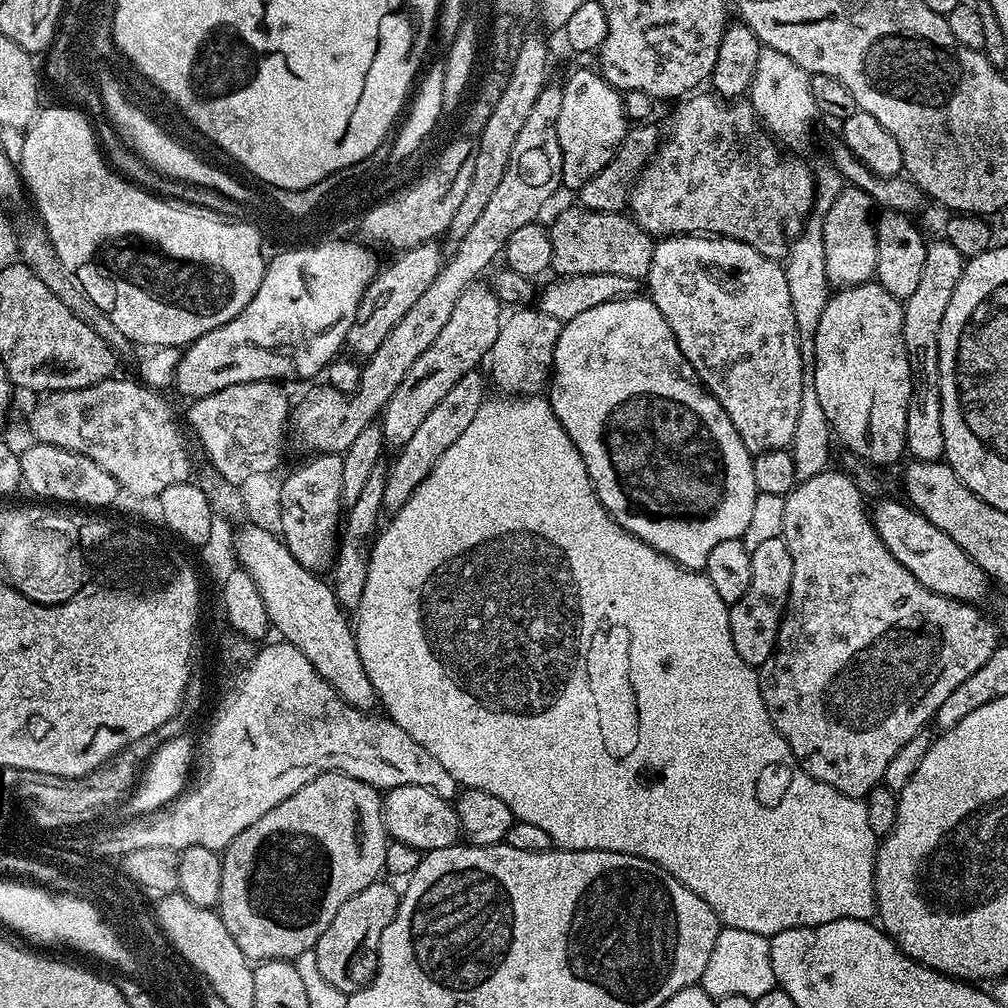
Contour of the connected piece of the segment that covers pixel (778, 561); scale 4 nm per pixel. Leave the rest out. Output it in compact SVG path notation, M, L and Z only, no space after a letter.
M783 535L770 538L750 551L750 586L746 586L746 594L742 594L742 598L729 607L728 617L734 650L738 650L742 662L759 666L776 649L780 620L790 594L790 578L794 578L794 562L790 558L790 550L786 550Z

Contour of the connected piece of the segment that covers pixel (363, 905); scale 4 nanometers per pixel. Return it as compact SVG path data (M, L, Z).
M384 883L371 884L366 886L366 890L358 890L354 898L346 898L313 948L322 978L346 994L362 990L376 976L382 930L390 926L401 897L397 889L395 892L390 885Z

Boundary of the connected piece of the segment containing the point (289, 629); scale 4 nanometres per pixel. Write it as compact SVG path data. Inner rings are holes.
M245 523L245 528L235 533L235 553L236 559L238 561L239 567L246 574L250 574L250 578L254 578L254 586L258 586L258 594L262 594L262 602L266 606L266 614L268 615L268 623L271 625L273 629L276 628L281 632L279 634L285 641L289 644L293 644L298 650L302 652L309 659L309 661L313 664L314 670L317 671L317 674L321 675L322 678L326 680L334 688L334 690L342 697L343 700L347 702L350 706L354 706L355 708L362 708L365 710L372 710L377 707L378 701L376 699L376 691L374 690L374 686L370 682L370 678L366 674L366 670L362 666L362 658L358 654L358 646L356 645L356 633L354 631L353 625L350 623L349 617L348 620L346 617L345 609L341 608L339 602L336 601L336 595L332 592L331 583L327 579L319 580L317 573L313 571L311 568L303 568L299 562L294 558L294 554L290 554L290 550L286 545L284 545L283 539L275 532L268 532L265 529L260 529L258 525L252 523Z

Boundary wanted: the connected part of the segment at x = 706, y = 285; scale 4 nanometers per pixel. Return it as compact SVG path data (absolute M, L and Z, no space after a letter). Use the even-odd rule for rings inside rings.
M703 234L666 236L657 239L652 249L650 270L646 277L646 292L654 302L654 306L658 306L662 318L666 318L682 354L700 377L700 383L719 402L722 410L726 410L730 422L734 422L734 430L738 430L748 451L755 454L775 448L788 448L794 438L794 430L798 426L798 410L802 410L802 386L804 385L802 374L806 371L806 366L800 358L800 342L796 335L794 312L790 306L790 286L786 286L786 274L783 267L773 257L764 256L758 250L754 250L754 246L750 246L746 242L731 240L725 236Z

